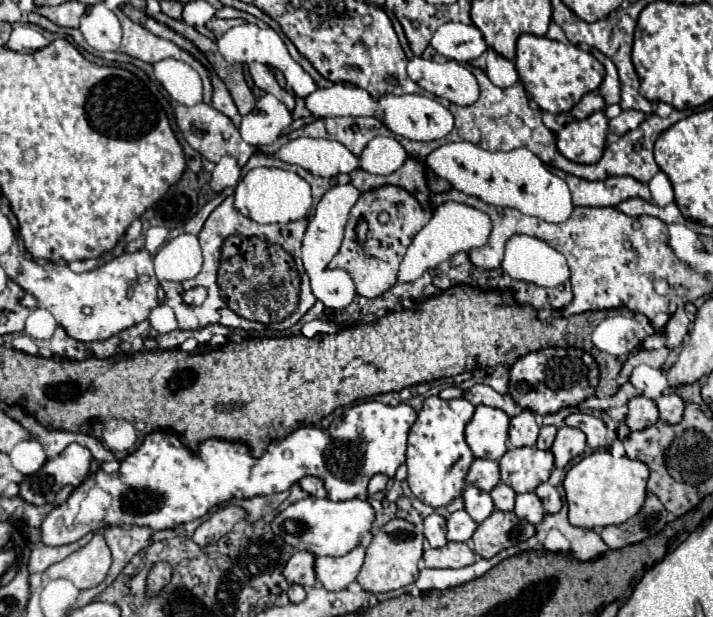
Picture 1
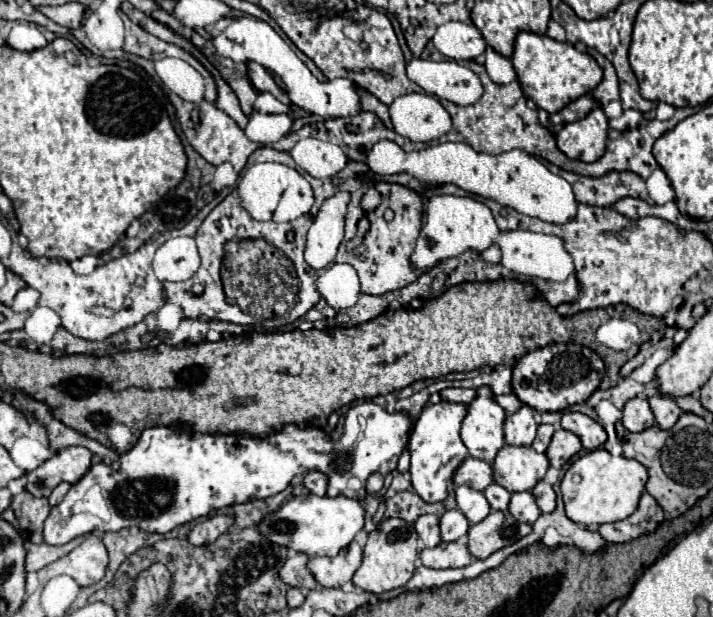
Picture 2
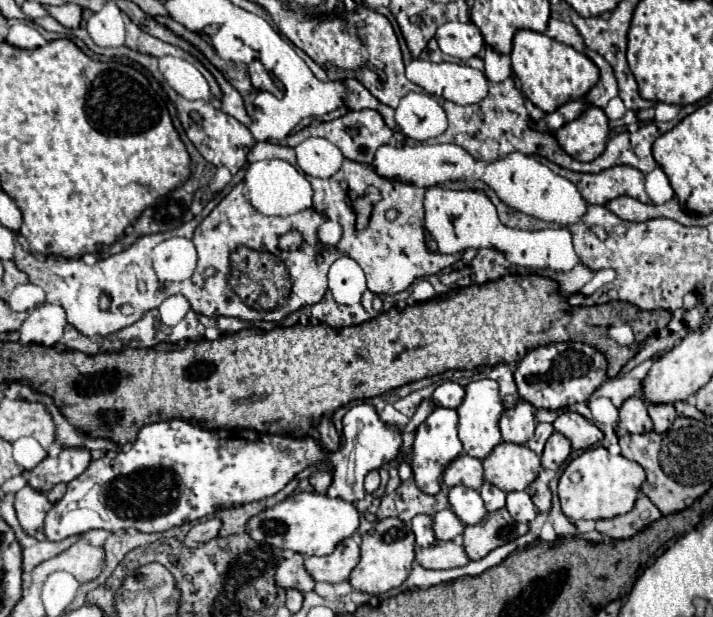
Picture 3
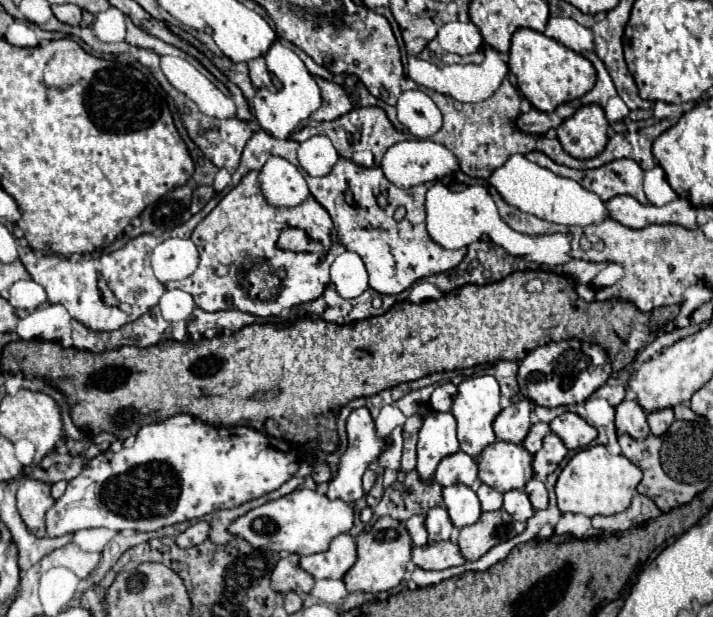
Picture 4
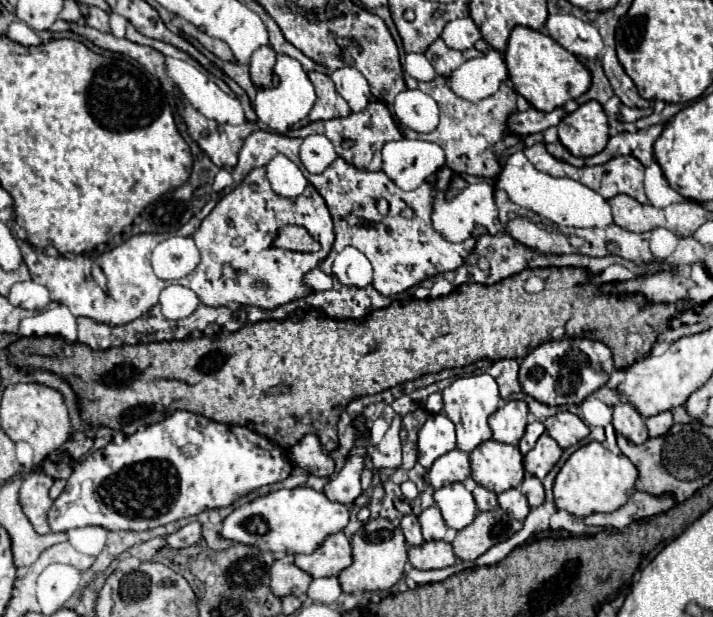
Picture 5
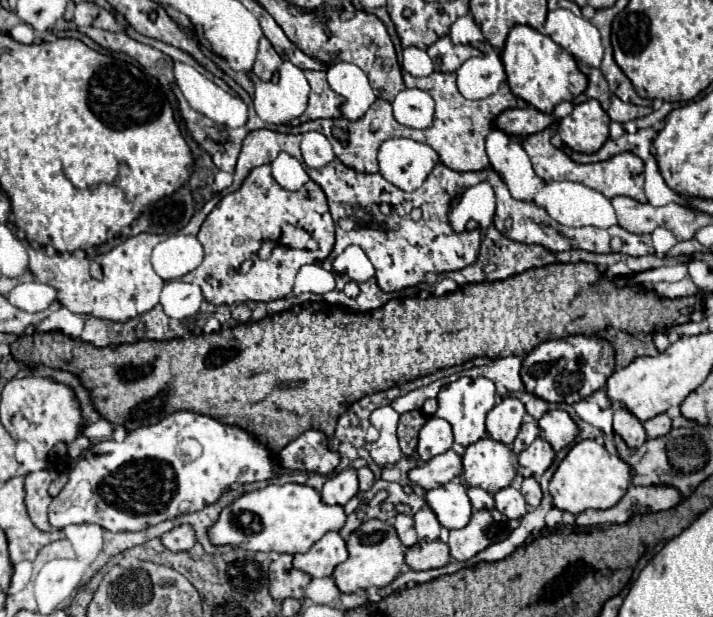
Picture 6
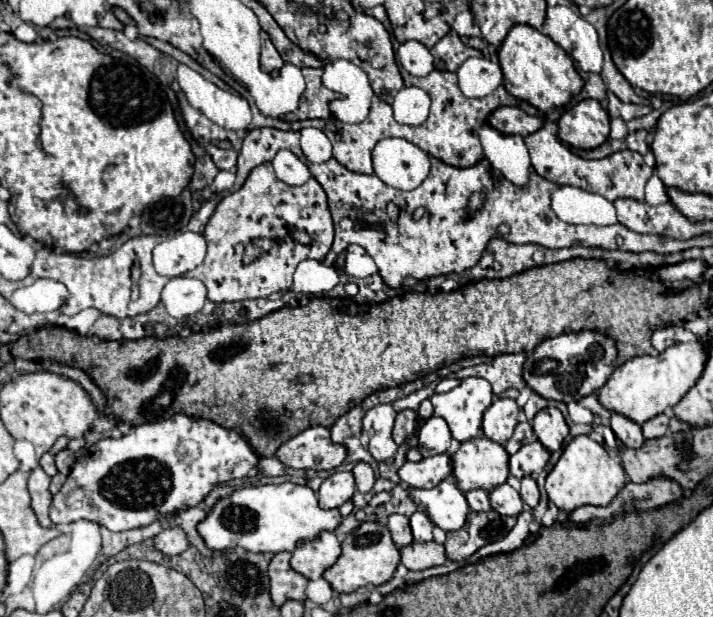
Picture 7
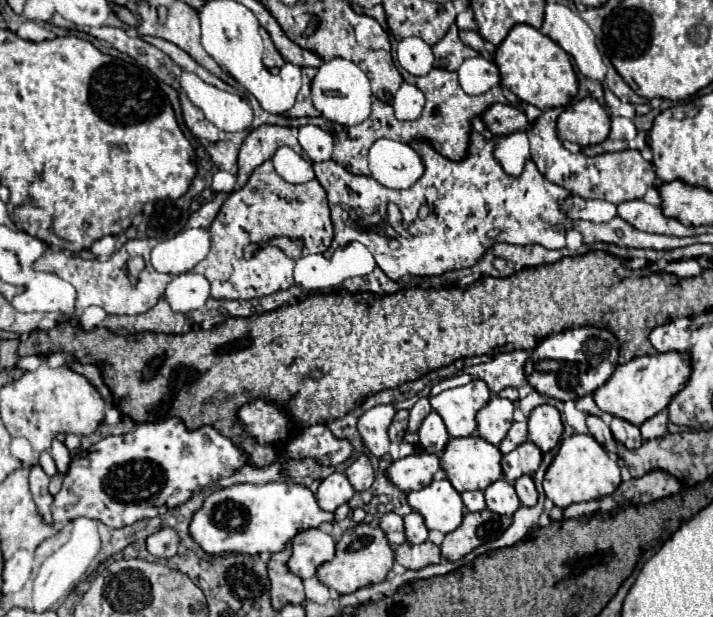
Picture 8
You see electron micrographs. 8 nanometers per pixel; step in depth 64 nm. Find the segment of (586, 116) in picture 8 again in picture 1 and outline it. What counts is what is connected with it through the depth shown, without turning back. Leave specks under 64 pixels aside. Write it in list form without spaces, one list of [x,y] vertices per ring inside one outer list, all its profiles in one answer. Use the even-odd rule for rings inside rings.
[[[594,112],[584,120],[566,124],[556,134],[558,150],[572,162],[596,164],[602,158],[608,134],[608,118],[604,112]]]

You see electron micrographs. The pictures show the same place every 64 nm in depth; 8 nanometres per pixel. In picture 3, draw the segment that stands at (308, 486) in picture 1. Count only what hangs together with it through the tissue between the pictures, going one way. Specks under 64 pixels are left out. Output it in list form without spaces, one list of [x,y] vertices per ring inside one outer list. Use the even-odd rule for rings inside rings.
[[[316,470],[316,472],[312,472],[312,474],[310,474],[310,482],[312,482],[314,492],[324,494],[324,492],[326,492],[326,488],[330,486],[330,482],[332,482],[332,476],[330,476],[328,472],[324,472],[324,470]]]

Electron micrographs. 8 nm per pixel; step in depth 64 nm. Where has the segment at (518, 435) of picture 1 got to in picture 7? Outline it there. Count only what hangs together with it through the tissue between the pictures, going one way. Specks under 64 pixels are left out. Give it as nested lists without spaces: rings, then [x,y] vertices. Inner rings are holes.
[[[498,398],[496,402],[492,402],[488,412],[484,412],[484,420],[482,420],[484,434],[498,444],[506,444],[514,434],[520,410],[522,408],[516,404],[516,400]]]

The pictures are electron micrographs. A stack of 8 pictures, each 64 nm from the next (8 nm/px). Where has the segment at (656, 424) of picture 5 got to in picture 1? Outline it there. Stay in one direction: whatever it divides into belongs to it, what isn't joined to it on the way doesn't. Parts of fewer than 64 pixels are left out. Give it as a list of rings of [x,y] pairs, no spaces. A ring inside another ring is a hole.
[[[668,392],[668,394],[660,396],[660,398],[656,400],[656,406],[658,406],[660,418],[664,418],[666,422],[672,422],[672,424],[676,424],[676,422],[682,420],[684,408],[686,408],[684,400],[682,400],[676,392]]]

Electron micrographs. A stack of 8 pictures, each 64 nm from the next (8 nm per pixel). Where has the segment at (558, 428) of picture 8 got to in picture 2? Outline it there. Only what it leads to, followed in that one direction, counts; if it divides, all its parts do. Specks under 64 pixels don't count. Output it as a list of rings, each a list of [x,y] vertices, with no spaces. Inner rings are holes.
[[[566,412],[562,416],[562,428],[578,434],[582,440],[582,446],[588,450],[600,448],[608,438],[606,430],[596,420],[592,420],[586,414],[580,414],[580,412]]]

